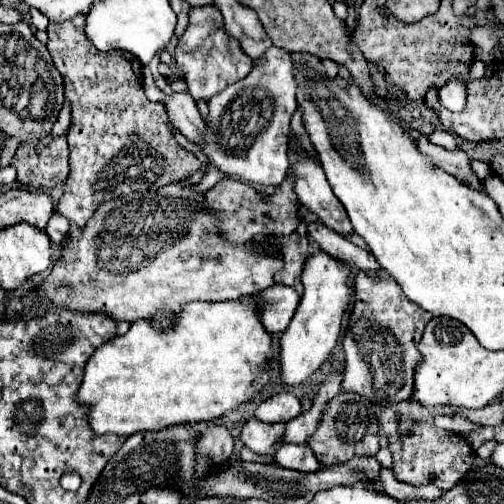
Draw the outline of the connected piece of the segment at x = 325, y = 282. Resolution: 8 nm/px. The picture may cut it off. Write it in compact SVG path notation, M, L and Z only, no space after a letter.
M315 252L307 258L301 276L305 294L301 296L293 320L289 322L287 330L281 332L279 338L281 344L279 366L281 366L281 380L285 386L295 386L309 380L335 348L341 318L349 302L349 286L347 286L349 272L351 272L349 266L331 258L327 252Z

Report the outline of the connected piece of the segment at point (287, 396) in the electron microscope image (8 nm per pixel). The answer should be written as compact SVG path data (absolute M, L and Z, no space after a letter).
M281 392L263 400L255 408L255 418L261 422L287 422L301 414L301 402L293 392Z

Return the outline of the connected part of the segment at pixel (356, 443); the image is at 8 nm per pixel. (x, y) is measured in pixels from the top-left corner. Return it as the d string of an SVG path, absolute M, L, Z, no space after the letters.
M339 392L327 402L321 422L315 434L307 438L307 444L321 464L343 464L353 456L375 456L379 450L379 420L365 398L353 392Z

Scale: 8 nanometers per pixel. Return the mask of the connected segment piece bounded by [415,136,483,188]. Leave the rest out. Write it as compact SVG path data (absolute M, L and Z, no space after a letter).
M427 136L417 138L417 140L415 140L415 146L417 146L417 150L419 150L421 154L429 156L437 168L441 168L441 170L457 176L459 180L471 184L473 188L483 188L481 182L477 180L477 176L471 172L471 166L469 166L469 162L467 162L467 154L465 154L465 152L461 152L461 150L457 150L457 152L447 152L445 148L431 144L431 142L427 140Z

